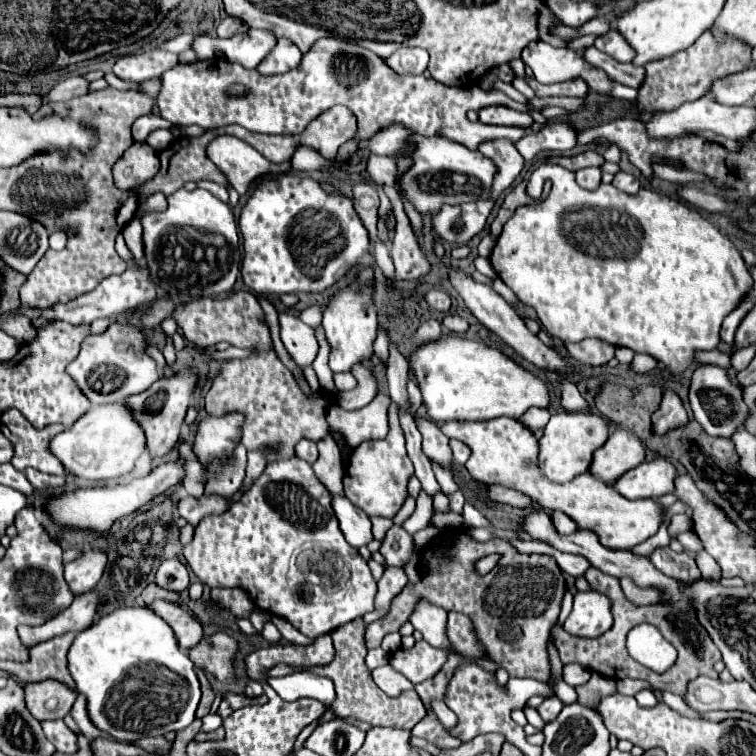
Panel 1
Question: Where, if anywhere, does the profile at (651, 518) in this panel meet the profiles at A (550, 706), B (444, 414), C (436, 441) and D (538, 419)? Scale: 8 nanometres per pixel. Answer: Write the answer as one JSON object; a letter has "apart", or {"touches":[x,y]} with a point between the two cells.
{"A":"apart","B":{"touches":[480,420]},"C":{"touches":[444,433]},"D":{"touches":[526,425]}}

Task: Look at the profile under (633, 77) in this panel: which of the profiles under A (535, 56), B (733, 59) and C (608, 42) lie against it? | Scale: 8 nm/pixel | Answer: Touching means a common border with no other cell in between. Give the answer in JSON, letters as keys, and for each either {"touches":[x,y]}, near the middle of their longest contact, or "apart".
{"A":{"touches":[606,73]},"B":{"touches":[644,77]},"C":{"touches":[611,56]}}

